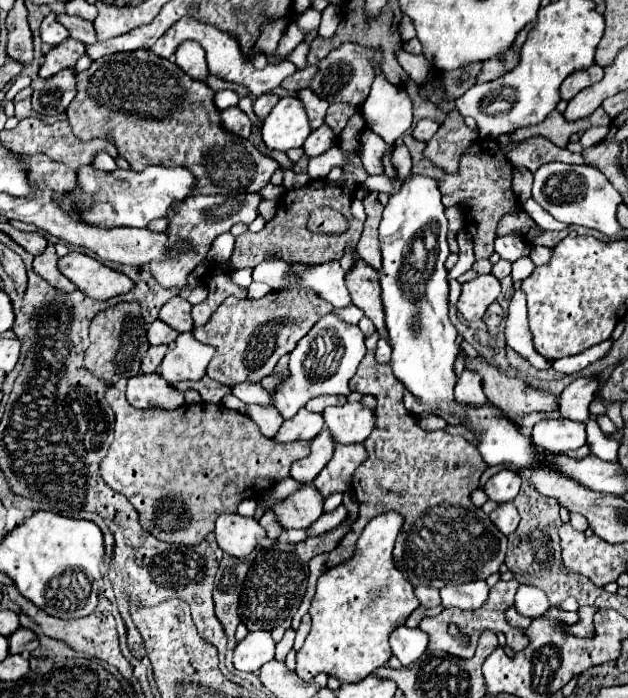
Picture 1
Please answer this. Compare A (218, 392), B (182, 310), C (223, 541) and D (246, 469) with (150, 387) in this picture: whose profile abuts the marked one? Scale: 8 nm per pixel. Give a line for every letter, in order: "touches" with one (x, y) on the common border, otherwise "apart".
A: touches (177, 388)
B: apart
C: apart
D: touches (149, 408)

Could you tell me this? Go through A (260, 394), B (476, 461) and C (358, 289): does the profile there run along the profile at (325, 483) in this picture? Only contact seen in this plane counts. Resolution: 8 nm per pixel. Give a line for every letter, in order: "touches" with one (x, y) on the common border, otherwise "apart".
A: apart
B: touches (359, 465)
C: apart

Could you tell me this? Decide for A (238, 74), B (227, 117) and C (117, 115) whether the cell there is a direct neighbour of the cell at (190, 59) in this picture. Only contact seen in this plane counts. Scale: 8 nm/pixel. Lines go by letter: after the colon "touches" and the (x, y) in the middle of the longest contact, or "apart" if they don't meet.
A: touches (201, 48)
B: apart
C: touches (186, 72)

